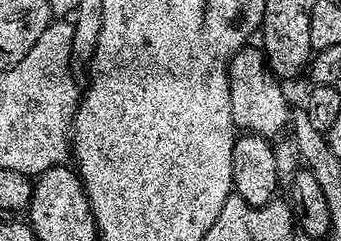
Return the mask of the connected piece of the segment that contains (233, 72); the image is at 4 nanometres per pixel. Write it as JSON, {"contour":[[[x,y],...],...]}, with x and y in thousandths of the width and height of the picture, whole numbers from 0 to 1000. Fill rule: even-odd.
{"contour":[[[713,195],[674,253],[669,303],[669,427],[680,444],[680,494],[701,539],[748,552],[757,568],[804,577],[853,515],[856,436],[839,423],[839,386],[824,369],[765,199]]]}

